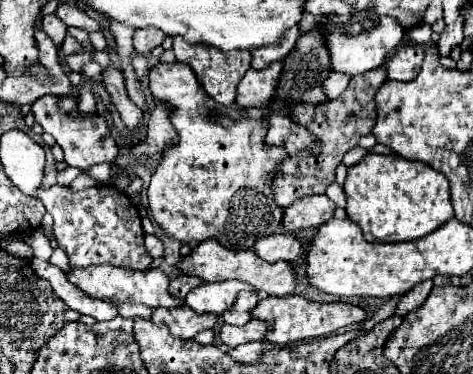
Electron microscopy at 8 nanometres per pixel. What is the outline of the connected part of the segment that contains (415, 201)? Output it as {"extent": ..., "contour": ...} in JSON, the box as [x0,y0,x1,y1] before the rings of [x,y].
{"extent":[343,153,453,243],"contour":[[[367,153],[359,163],[349,167],[343,189],[347,193],[347,215],[363,229],[369,241],[397,243],[421,239],[453,217],[445,175],[421,161],[399,155]]]}

